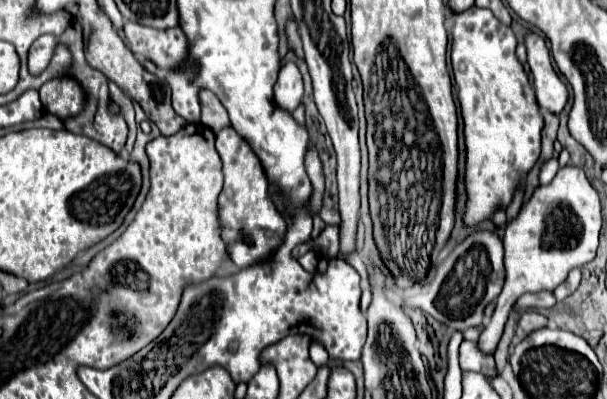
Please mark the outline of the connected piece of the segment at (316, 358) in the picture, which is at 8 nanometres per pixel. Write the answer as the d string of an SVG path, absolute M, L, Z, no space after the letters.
M312 342L312 346L310 346L310 360L312 360L318 368L322 368L322 366L328 364L328 354L326 354L326 350L322 348L322 344Z

